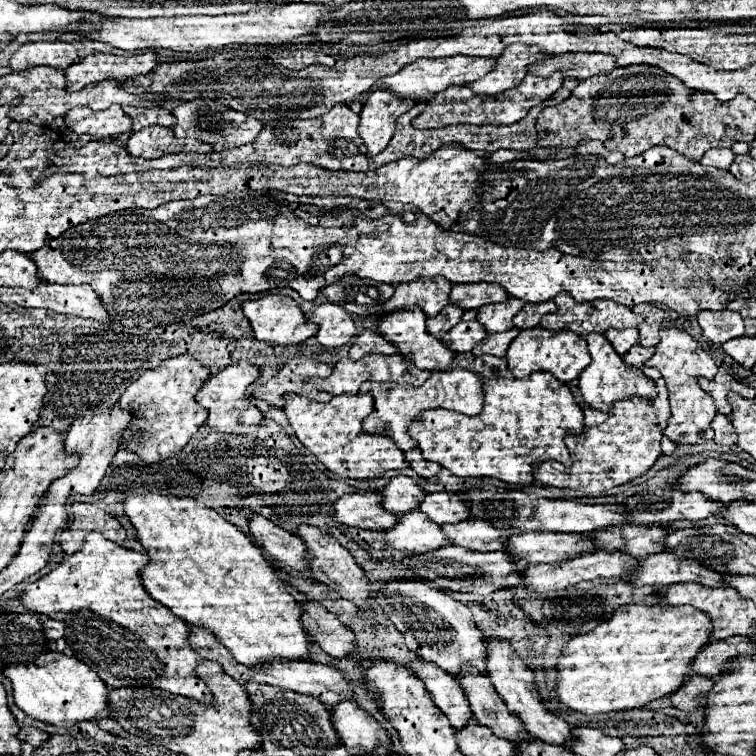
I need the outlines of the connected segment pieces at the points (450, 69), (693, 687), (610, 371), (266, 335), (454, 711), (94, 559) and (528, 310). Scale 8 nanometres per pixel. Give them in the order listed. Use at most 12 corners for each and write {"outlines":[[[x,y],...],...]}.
{"outlines":[[[418,58],[382,78],[396,96],[422,100],[468,84],[494,58]],[[694,674],[668,698],[674,708],[692,712],[704,702],[712,678]],[[588,334],[592,362],[578,388],[604,410],[628,396],[656,396],[654,380],[628,366],[602,334]],[[292,298],[242,302],[256,340],[300,344],[318,332]],[[424,660],[412,672],[456,730],[474,718],[452,674]],[[98,532],[26,586],[28,610],[112,688],[212,706],[190,626]],[[552,300],[526,302],[514,316],[514,326],[534,328],[540,318],[556,310]]]}

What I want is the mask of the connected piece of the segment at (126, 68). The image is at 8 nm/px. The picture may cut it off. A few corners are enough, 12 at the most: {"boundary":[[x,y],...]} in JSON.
{"boundary":[[90,54],[66,68],[68,90],[130,80],[158,66],[158,54]]}

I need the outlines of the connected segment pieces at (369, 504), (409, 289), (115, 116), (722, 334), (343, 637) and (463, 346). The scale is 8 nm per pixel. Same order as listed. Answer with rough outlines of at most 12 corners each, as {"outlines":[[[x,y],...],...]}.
{"outlines":[[[376,492],[344,494],[332,520],[366,530],[386,530],[396,516]],[[418,278],[394,286],[382,306],[394,312],[420,306],[436,316],[446,304],[452,282]],[[118,104],[108,110],[72,108],[66,126],[96,138],[132,130]],[[702,310],[698,324],[714,344],[744,334],[734,310]],[[304,602],[304,626],[332,656],[352,654],[354,632],[316,602]],[[462,320],[442,338],[454,352],[468,352],[484,336],[478,320]]]}

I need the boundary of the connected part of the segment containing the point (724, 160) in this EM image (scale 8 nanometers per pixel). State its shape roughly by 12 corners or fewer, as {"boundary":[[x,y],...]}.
{"boundary":[[712,148],[702,156],[702,166],[728,170],[734,152]]}

